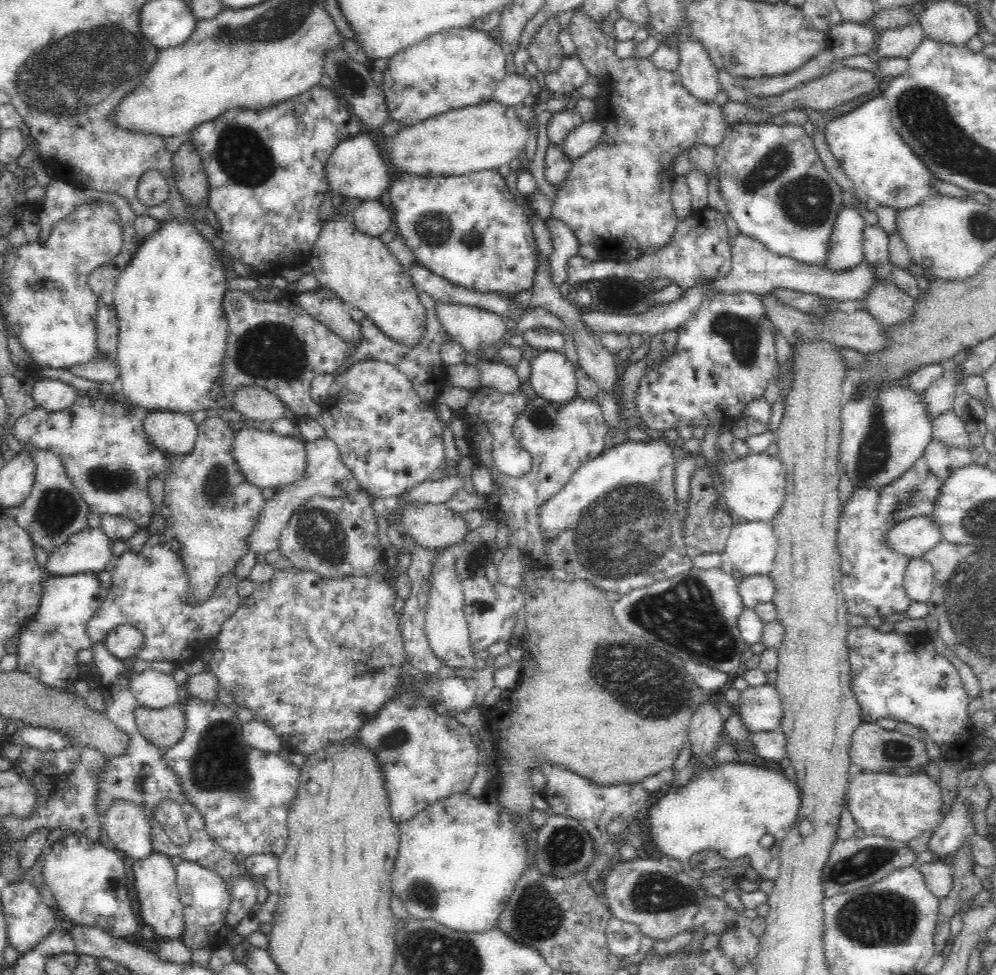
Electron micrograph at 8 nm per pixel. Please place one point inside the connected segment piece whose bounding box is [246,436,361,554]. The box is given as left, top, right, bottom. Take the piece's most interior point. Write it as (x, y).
(325, 474)

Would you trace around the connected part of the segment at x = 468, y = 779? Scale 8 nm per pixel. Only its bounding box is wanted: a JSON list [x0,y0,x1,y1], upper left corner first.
[353,691,479,824]

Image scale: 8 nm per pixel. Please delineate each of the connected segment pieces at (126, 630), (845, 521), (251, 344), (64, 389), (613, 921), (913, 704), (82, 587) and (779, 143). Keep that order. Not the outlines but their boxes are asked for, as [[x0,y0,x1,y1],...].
[[104,624,144,661],[837,439,972,618],[218,289,352,420],[31,377,78,412],[606,917,642,959],[847,625,978,760],[15,572,108,692],[713,124,848,268]]

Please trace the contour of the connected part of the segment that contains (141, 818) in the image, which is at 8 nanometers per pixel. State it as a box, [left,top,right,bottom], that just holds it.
[102,800,153,860]

